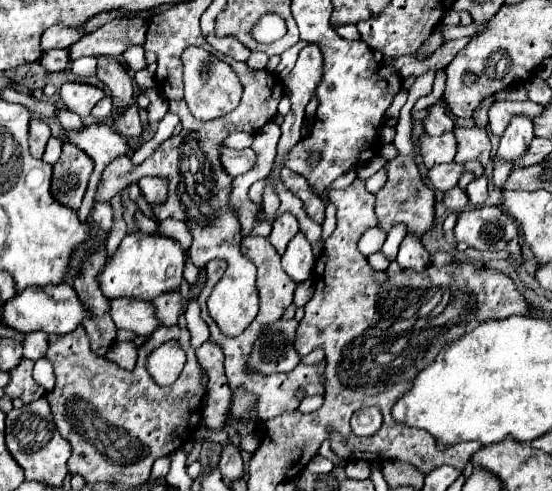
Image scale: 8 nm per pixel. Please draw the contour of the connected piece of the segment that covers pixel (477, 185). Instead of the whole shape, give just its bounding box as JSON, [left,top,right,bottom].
[465,176,487,206]

